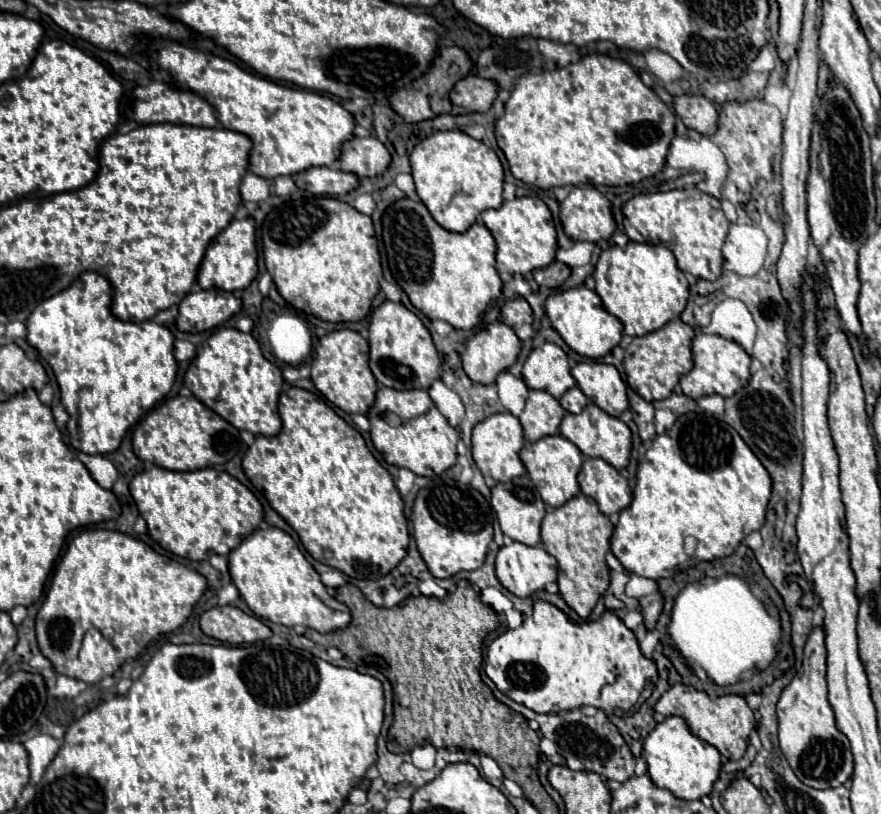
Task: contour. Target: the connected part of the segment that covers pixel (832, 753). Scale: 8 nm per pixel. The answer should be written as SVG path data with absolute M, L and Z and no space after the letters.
M815 628L805 644L803 666L783 690L777 702L779 716L779 746L795 776L817 790L837 788L853 774L853 760L847 736L835 726L835 716L827 700L825 680L825 634L823 628Z

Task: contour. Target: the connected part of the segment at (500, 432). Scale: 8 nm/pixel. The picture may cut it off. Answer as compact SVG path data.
M497 412L473 426L471 456L483 476L493 478L495 482L509 482L525 472L525 466L519 460L519 450L523 448L523 444L525 444L525 438L523 438L523 428L519 420L509 412Z

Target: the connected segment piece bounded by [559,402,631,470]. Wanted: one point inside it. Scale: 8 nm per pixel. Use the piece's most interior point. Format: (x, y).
(595, 433)

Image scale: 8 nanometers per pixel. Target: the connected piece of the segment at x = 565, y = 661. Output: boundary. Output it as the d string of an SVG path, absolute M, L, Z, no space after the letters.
M545 600L533 602L533 612L519 628L489 644L485 672L505 696L543 714L595 706L615 716L631 716L651 696L657 680L655 662L641 654L635 634L611 610L595 622L577 624Z

